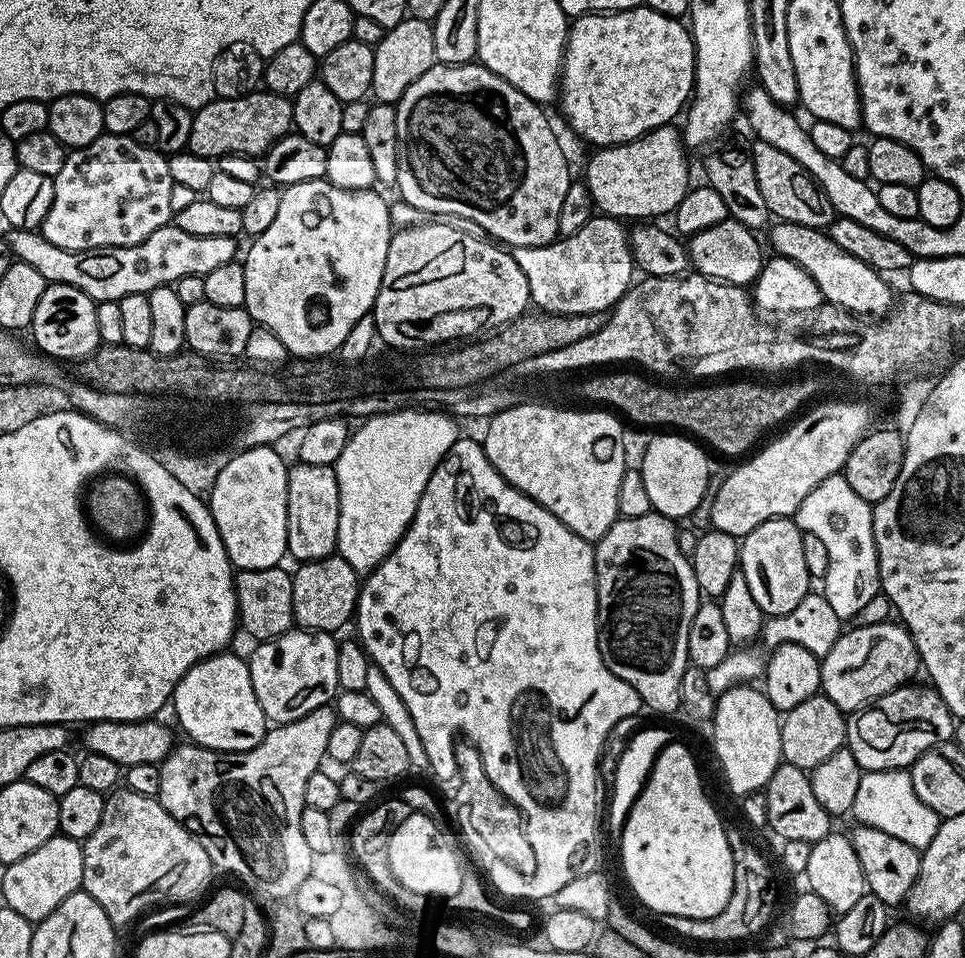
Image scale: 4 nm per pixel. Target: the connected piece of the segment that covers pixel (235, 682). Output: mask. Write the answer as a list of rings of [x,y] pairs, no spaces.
[[[232,650],[198,661],[176,683],[170,708],[176,711],[176,720],[189,741],[202,748],[213,748],[216,752],[249,752],[262,742],[270,727],[262,706],[258,706],[247,659],[243,655],[235,656]]]

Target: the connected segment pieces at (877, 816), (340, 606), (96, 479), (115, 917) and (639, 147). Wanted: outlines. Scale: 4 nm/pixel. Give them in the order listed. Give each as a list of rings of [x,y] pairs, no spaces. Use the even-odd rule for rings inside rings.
[[[905,769],[864,772],[858,782],[851,815],[857,823],[874,826],[875,829],[883,830],[921,850],[937,834],[942,819],[915,794],[911,773]]]
[[[338,554],[321,560],[306,560],[300,569],[292,572],[294,586],[294,621],[301,629],[310,632],[339,633],[344,623],[356,614],[356,604],[360,600],[361,577]]]
[[[100,468],[100,472],[92,472],[90,484],[76,492],[76,508],[80,508],[80,520],[84,520],[88,536],[92,536],[100,548],[108,548],[108,552],[136,552],[136,548],[144,548],[148,536],[152,536],[152,522],[156,521],[156,508],[152,508],[148,488],[144,488],[144,484],[135,484],[129,476],[117,478],[116,468]],[[124,516],[144,517],[133,524],[124,524]]]
[[[127,790],[113,791],[111,795],[105,799],[104,809],[102,810],[102,822],[98,822],[98,830],[94,830],[94,834],[90,834],[90,838],[83,841],[82,847],[84,850],[84,865],[82,866],[82,878],[84,879],[82,885],[83,891],[87,892],[90,898],[94,898],[94,902],[98,902],[98,906],[102,906],[102,910],[107,914],[110,922],[114,926],[130,923],[139,912],[144,912],[147,908],[154,907],[155,904],[176,906],[181,903],[179,900],[192,900],[199,892],[205,891],[204,893],[207,893],[209,891],[208,883],[212,880],[212,872],[214,873],[214,865],[206,854],[206,850],[202,850],[202,846],[198,843],[195,836],[191,836],[189,832],[160,805],[157,797],[134,794]]]
[[[664,124],[625,144],[601,147],[588,160],[586,183],[592,203],[605,216],[660,218],[675,213],[678,202],[688,193],[688,156],[679,127]]]

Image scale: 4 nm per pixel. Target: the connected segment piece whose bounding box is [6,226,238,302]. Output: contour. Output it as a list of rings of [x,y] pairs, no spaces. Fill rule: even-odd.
[[[169,226],[154,230],[146,242],[121,248],[98,248],[94,252],[71,252],[46,242],[39,231],[11,229],[6,236],[8,249],[19,263],[34,266],[49,285],[65,284],[77,287],[95,302],[120,301],[126,294],[147,294],[155,288],[175,286],[187,276],[205,276],[218,266],[226,266],[237,259],[237,237],[198,238]]]

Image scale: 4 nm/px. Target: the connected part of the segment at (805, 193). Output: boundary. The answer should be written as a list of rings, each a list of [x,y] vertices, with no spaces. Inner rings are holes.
[[[756,140],[750,148],[755,177],[758,180],[759,189],[762,190],[763,201],[769,208],[771,215],[777,221],[785,220],[794,222],[798,226],[810,226],[821,230],[827,229],[832,221],[837,219],[834,206],[830,198],[812,179],[812,176],[790,154],[782,154],[782,150],[777,150],[775,146],[770,146],[766,142]]]

